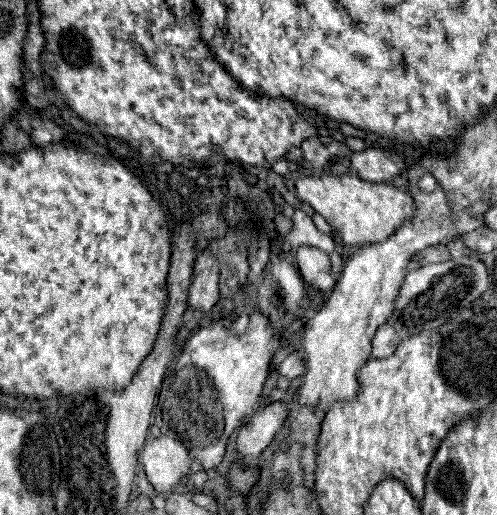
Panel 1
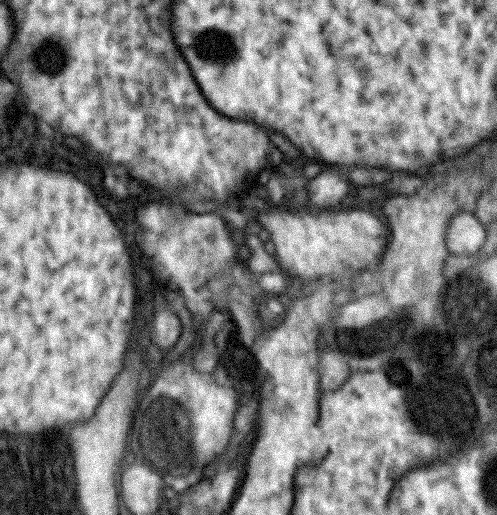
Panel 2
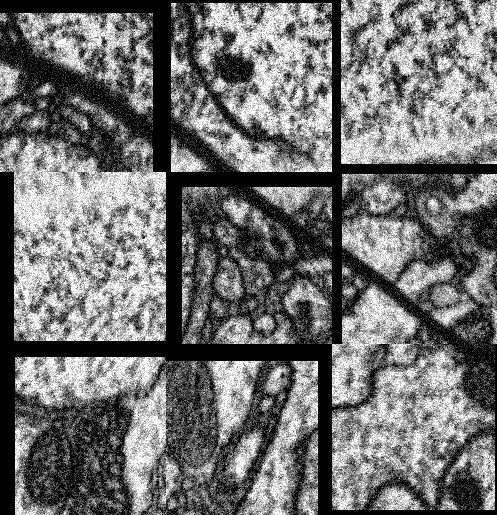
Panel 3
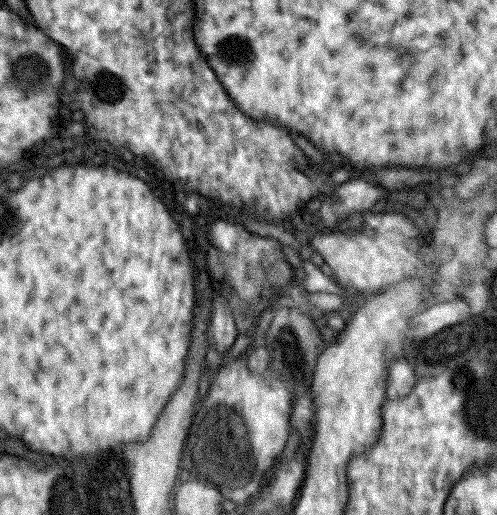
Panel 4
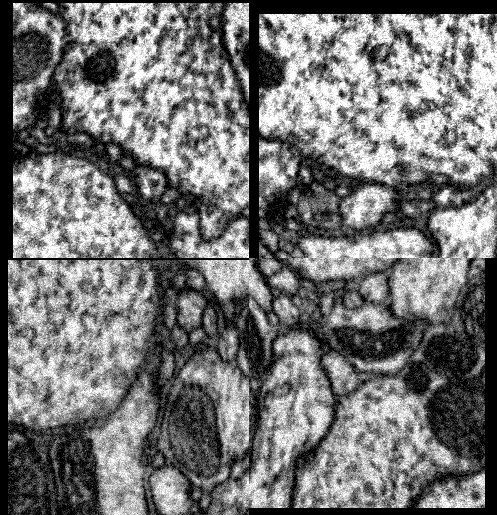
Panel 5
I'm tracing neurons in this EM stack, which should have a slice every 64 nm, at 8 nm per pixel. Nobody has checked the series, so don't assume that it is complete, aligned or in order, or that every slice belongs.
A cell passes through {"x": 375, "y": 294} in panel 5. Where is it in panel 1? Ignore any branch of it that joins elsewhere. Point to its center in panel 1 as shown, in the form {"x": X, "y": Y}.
{"x": 437, "y": 254}

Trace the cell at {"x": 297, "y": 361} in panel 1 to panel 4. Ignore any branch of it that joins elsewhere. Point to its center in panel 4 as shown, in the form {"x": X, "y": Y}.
{"x": 304, "y": 412}

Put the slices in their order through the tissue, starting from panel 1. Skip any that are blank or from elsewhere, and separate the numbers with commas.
1, 3, 4, 2, 5

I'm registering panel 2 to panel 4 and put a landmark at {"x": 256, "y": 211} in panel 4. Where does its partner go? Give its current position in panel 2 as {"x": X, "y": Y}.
{"x": 197, "y": 190}

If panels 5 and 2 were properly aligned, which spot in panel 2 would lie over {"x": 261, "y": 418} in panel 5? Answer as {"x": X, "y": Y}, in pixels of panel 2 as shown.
{"x": 259, "y": 437}

